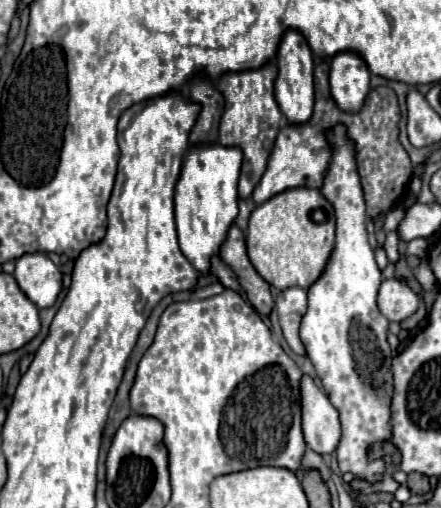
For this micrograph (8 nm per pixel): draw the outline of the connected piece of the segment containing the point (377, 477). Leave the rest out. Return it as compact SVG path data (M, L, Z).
M335 126L329 132L329 140L333 144L333 160L327 172L327 178L323 182L323 196L333 204L335 218L337 218L337 238L335 238L335 250L329 258L329 264L323 272L323 276L309 288L309 308L301 322L301 342L305 346L305 352L309 360L315 366L317 376L321 378L323 390L327 392L331 404L339 410L343 436L337 448L337 462L341 472L353 472L357 480L365 480L369 484L377 484L383 480L385 474L385 462L383 460L371 460L369 458L369 446L373 442L389 442L391 440L391 400L393 400L393 372L391 372L391 348L387 342L389 332L389 320L379 312L377 308L377 290L381 284L381 270L375 264L373 250L367 242L367 230L365 230L365 200L363 190L353 158L353 142L347 140L345 128Z

